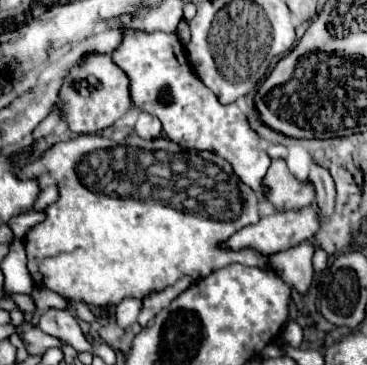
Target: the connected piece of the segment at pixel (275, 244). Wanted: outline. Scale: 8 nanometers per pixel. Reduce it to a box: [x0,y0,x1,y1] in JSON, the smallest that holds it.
[221,207,319,255]

